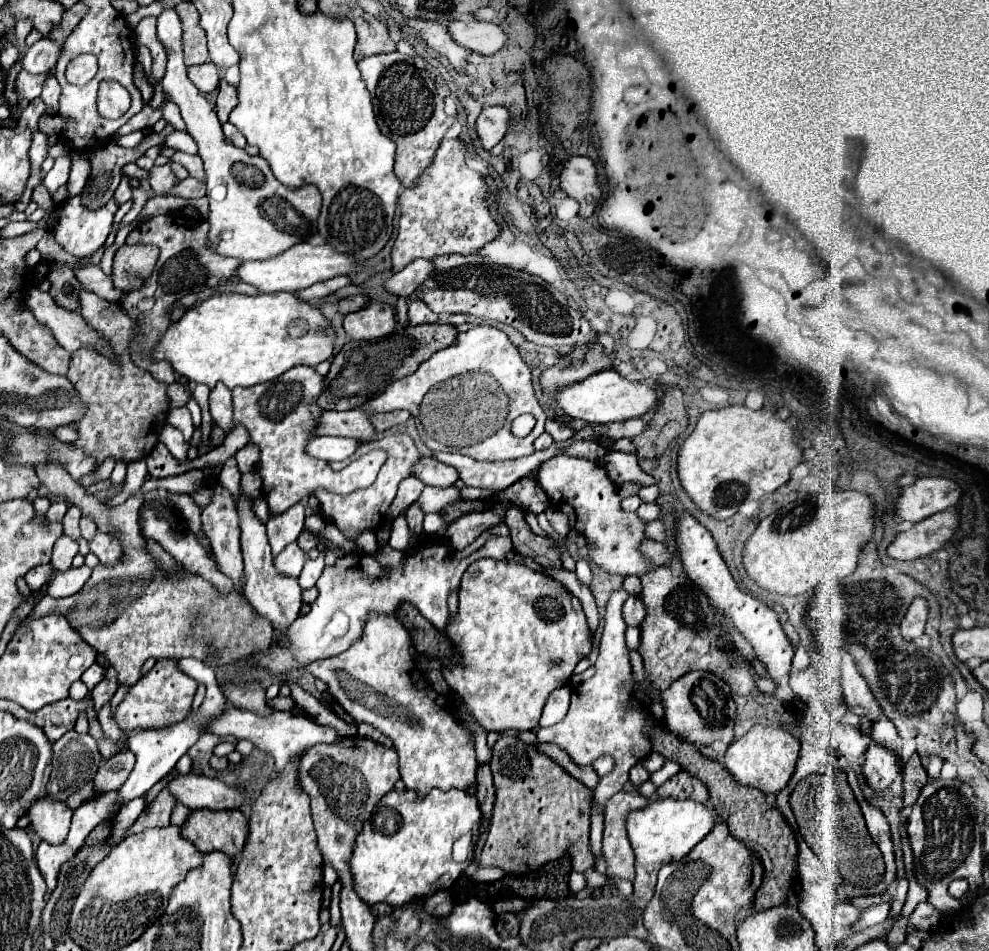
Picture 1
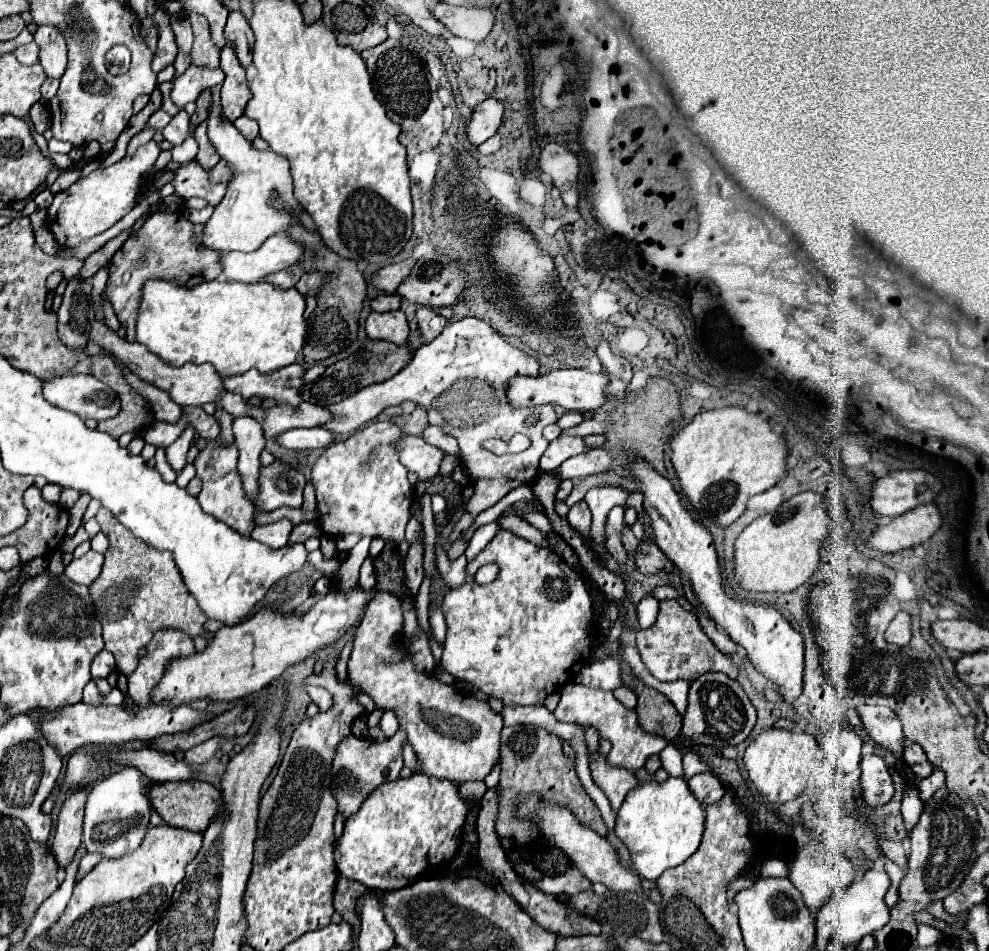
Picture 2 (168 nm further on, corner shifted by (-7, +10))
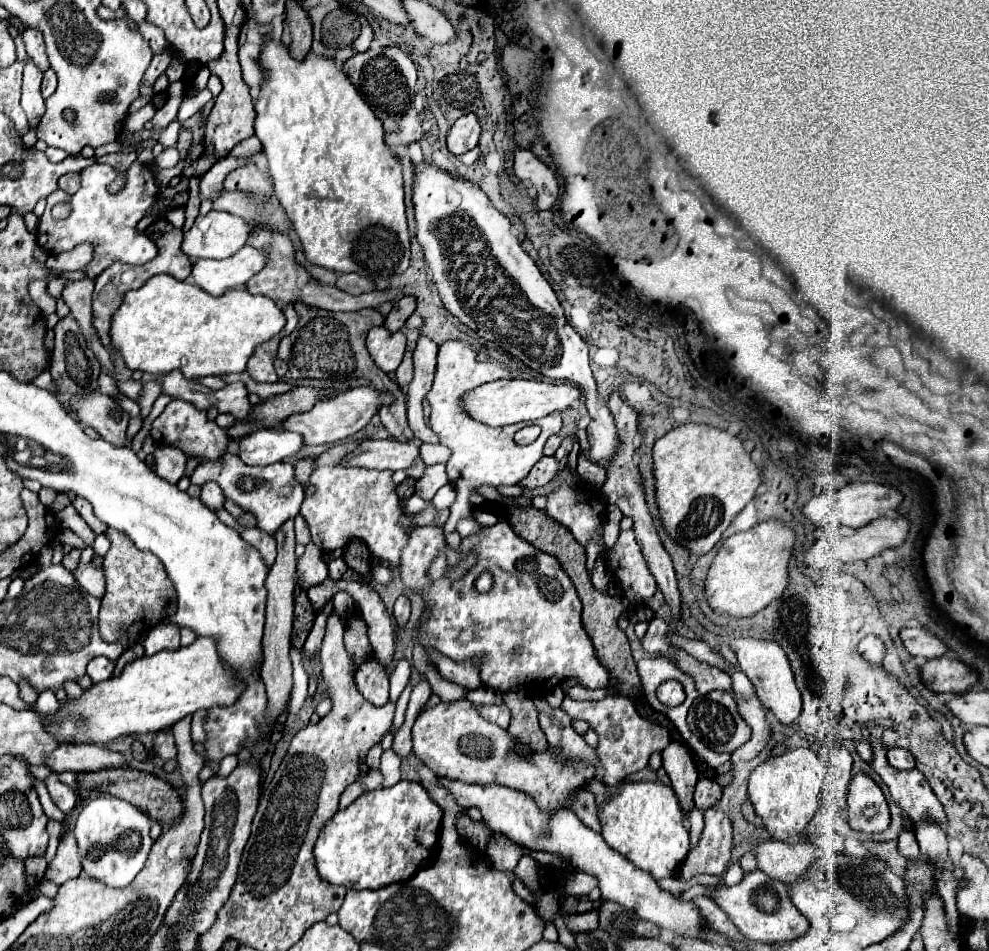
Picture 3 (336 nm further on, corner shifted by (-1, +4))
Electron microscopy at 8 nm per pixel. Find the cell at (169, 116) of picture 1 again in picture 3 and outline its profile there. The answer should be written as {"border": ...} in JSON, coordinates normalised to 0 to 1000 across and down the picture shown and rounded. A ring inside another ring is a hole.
{"border":[[[207,93],[207,95],[203,95],[199,101],[195,101],[195,103],[187,103],[187,107],[183,109],[183,114],[181,114],[181,120],[179,120],[179,126],[185,130],[189,124],[193,124],[197,118],[201,118],[209,107],[213,105],[213,97]]]}

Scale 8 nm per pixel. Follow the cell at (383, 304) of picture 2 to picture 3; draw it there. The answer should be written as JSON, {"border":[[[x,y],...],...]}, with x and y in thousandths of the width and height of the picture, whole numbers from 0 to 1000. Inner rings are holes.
{"border":[[[420,311],[405,313],[403,318],[399,318],[399,322],[395,324],[395,328],[389,332],[389,341],[387,343],[393,345],[393,347],[405,347],[407,341],[410,341],[410,336],[418,330],[420,322],[422,322],[422,313]]]}

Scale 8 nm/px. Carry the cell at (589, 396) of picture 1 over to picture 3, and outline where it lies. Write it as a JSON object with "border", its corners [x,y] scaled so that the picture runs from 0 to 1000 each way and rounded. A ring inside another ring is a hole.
{"border":[[[498,400],[476,410],[470,416],[468,427],[484,444],[494,448],[513,448],[531,442],[543,442],[557,433],[569,433],[585,419],[587,410],[579,404],[561,404],[553,400]]]}

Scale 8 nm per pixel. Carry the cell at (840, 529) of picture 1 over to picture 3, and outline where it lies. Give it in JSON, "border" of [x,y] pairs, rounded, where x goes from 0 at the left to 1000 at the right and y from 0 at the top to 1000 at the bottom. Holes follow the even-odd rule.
{"border":[[[778,545],[753,559],[745,559],[739,566],[735,566],[715,601],[713,627],[717,631],[717,637],[723,644],[735,644],[739,648],[759,648],[759,646],[771,641],[774,637],[778,637],[782,631],[786,631],[794,623],[794,618],[798,614],[798,599],[796,597],[798,597],[802,572],[804,572],[802,555],[798,555],[796,551],[792,551],[786,545]]]}

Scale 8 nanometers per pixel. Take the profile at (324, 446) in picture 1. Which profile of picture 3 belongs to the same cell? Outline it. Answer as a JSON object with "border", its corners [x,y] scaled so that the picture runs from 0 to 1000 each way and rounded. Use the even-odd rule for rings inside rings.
{"border":[[[260,452],[246,465],[244,469],[244,484],[252,490],[268,490],[276,486],[284,486],[292,479],[298,479],[308,467],[306,461],[298,454],[280,454],[280,452]]]}

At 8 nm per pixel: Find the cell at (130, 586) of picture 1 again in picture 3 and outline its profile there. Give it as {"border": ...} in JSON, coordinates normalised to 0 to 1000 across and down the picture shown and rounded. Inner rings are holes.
{"border":[[[108,555],[106,564],[112,568],[112,576],[104,585],[108,620],[100,641],[102,671],[106,675],[122,675],[122,679],[130,681],[149,660],[153,660],[153,652],[165,652],[165,646],[177,644],[177,618],[157,583],[139,578],[139,574],[120,557]]]}

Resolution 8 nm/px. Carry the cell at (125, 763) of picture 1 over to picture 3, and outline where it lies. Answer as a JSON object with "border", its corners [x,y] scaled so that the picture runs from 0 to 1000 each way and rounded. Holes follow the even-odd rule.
{"border":[[[66,877],[60,885],[58,898],[52,904],[52,909],[48,911],[46,923],[50,923],[52,927],[56,927],[58,932],[62,932],[64,927],[78,923],[82,919],[82,902],[78,898],[78,885],[74,877]]]}

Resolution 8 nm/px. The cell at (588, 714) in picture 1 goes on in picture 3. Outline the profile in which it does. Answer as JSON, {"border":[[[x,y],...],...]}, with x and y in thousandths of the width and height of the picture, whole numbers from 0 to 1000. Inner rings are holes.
{"border":[[[571,728],[567,747],[571,747],[579,757],[596,759],[596,763],[604,770],[606,774],[604,795],[612,808],[612,822],[616,826],[622,826],[632,816],[650,810],[656,801],[656,795],[660,791],[672,789],[674,782],[678,780],[678,772],[672,763],[646,753],[640,738],[630,732],[616,732],[606,738],[585,738],[585,736],[575,734],[575,730]]]}

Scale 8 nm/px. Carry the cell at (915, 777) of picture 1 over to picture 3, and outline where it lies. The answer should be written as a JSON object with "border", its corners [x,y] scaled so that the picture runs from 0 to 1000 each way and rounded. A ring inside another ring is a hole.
{"border":[[[899,787],[897,799],[907,810],[921,810],[921,808],[925,808],[925,797],[921,797],[921,791],[917,791],[913,787]]]}

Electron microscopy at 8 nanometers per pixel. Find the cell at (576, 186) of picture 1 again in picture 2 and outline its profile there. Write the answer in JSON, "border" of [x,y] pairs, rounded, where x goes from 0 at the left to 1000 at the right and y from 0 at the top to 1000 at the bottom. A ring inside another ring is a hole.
{"border":[[[553,151],[547,158],[545,168],[541,170],[541,177],[555,183],[559,189],[559,196],[567,202],[583,200],[583,183],[585,183],[585,168],[579,160],[575,160],[571,154],[565,151]]]}

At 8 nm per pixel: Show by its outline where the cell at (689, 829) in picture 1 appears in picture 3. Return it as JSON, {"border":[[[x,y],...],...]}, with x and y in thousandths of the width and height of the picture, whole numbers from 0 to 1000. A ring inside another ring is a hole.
{"border":[[[603,819],[593,828],[602,836],[606,845],[608,877],[612,885],[640,906],[646,915],[656,917],[662,925],[685,919],[697,896],[697,869],[693,866],[693,854],[678,826],[668,822],[628,822],[620,831]]]}

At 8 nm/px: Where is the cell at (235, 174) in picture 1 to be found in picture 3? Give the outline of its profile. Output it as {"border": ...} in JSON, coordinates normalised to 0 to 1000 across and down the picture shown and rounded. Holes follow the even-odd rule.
{"border":[[[213,221],[209,227],[205,227],[205,229],[201,227],[197,231],[195,240],[185,250],[183,263],[191,271],[195,271],[195,273],[201,273],[201,271],[230,271],[230,269],[238,267],[240,263],[244,263],[250,257],[252,246],[254,246],[254,240],[246,233],[246,229],[234,227],[230,223],[217,223],[217,221]]]}

